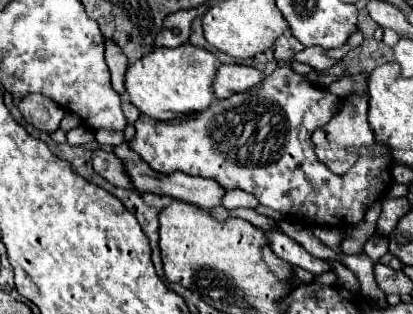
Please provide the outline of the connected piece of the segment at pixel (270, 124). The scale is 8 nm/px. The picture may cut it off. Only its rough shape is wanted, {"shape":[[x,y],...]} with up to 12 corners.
{"shape":[[290,66],[128,146],[156,172],[240,188],[348,228],[386,186],[362,150],[336,176],[312,132],[340,98]]}

